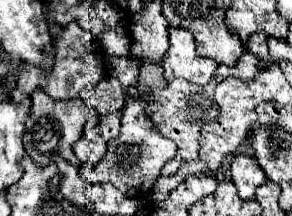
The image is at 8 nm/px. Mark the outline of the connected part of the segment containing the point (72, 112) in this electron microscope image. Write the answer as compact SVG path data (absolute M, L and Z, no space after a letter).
M34 92L30 110L32 112L28 116L26 134L24 134L26 154L42 168L58 160L66 160L74 164L76 168L80 168L80 160L74 154L74 144L80 140L84 124L86 124L86 112L88 112L86 102L82 102L82 98L58 102L58 100L48 98L44 92Z

